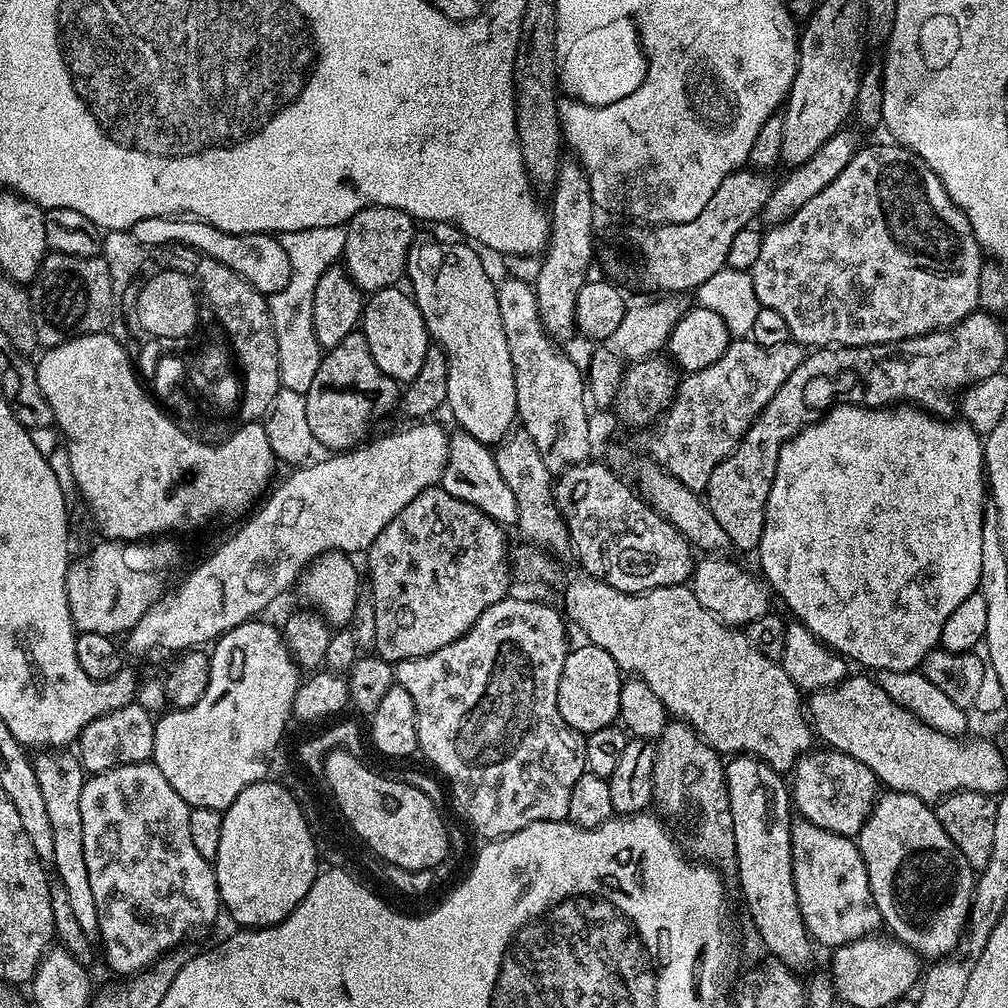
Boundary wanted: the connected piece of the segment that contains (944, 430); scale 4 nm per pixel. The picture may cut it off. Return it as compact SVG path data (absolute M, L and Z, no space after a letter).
M900 402L895 406L881 406L879 408L865 408L858 404L837 404L835 408L827 409L821 416L824 417L821 420L814 421L813 424L812 421L805 423L804 427L782 446L780 457L776 463L774 482L770 486L770 494L766 502L766 518L764 519L764 529L762 530L762 538L758 549L761 568L759 571L762 573L763 579L770 585L771 591L775 595L777 592L784 599L785 606L796 615L793 617L803 624L808 631L813 632L821 644L827 644L829 648L833 648L849 661L855 662L857 660L862 667L870 668L870 670L910 671L919 669L923 665L925 658L939 645L942 626L946 626L946 618L950 618L950 614L954 614L954 610L958 610L958 606L962 606L962 602L966 602L966 598L970 598L970 594L974 594L980 587L980 575L982 574L982 526L984 525L984 509L986 507L986 473L984 471L984 445L981 433L975 432L972 427L960 418L957 418L957 420L935 420L932 417L935 415L931 411L925 410L920 406L913 406L908 402Z

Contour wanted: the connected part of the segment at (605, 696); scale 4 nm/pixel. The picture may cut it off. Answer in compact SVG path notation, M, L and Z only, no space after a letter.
M587 642L581 644L581 648L573 647L569 651L566 662L562 666L562 678L558 682L558 714L562 714L562 718L571 728L587 734L594 730L613 727L617 723L620 715L622 673L614 662L614 658L610 658L610 654L606 654L606 650L602 650L596 644Z

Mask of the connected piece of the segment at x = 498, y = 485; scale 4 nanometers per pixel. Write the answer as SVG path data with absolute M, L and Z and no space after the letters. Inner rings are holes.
M463 430L453 431L448 438L448 457L443 474L440 475L439 487L446 490L446 494L454 494L454 498L462 498L462 502L470 502L470 506L478 506L482 514L494 518L501 526L515 525L518 518L518 502L514 502L514 493L510 486L502 479L502 474L498 474L498 466L493 449L487 444L478 442L469 432Z

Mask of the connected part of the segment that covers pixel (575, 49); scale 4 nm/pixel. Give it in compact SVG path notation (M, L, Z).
M623 20L608 22L604 26L598 26L597 29L581 32L578 39L569 43L567 47L569 50L565 58L563 55L558 70L558 86L565 97L570 94L576 94L579 101L584 98L584 102L590 100L590 102L595 102L600 107L628 95L630 90L640 82L640 78L644 73L643 50L639 36L630 38L628 26L630 26L630 23Z

